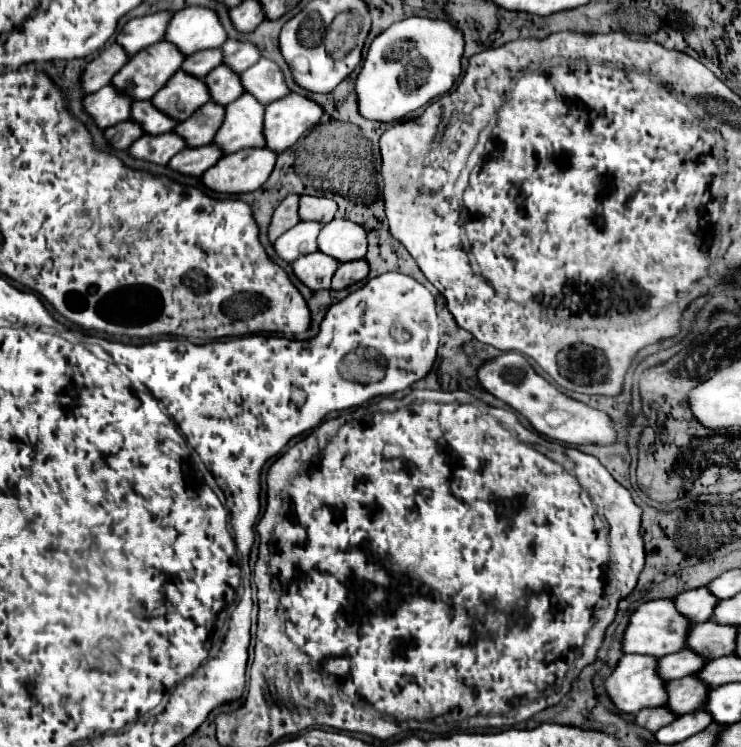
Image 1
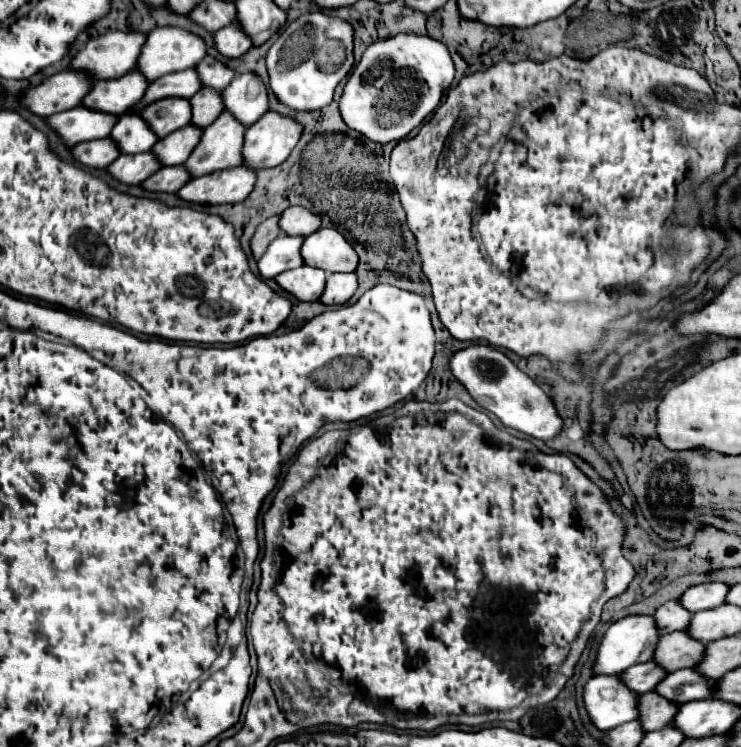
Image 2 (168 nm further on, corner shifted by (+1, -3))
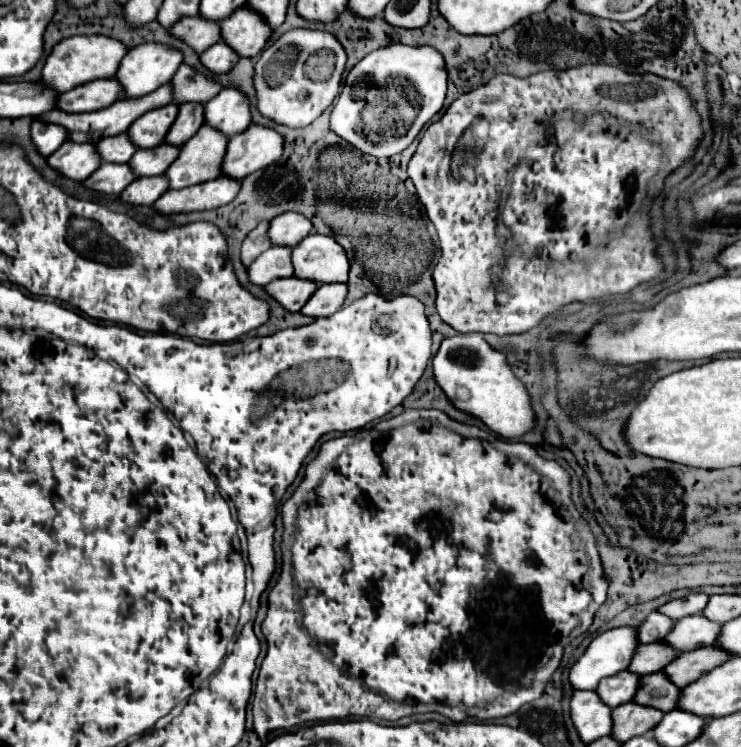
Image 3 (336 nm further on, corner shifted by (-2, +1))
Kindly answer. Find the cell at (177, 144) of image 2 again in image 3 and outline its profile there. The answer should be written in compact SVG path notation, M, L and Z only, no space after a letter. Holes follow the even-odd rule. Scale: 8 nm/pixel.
M160 143L158 147L136 151L136 155L132 157L132 161L128 161L128 165L132 165L136 177L160 175L160 173L168 171L168 167L178 157L178 151L180 151L180 147L176 147L176 145Z

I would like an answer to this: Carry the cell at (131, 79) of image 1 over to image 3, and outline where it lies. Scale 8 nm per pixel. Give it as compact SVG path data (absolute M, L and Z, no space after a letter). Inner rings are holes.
M96 79L92 83L80 85L58 97L58 107L66 113L88 113L100 111L112 105L112 101L124 99L124 87L112 79Z

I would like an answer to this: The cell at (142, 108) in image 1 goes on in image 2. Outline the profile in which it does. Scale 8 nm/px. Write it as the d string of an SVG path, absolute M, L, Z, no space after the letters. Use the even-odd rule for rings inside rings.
M131 113L119 117L119 121L115 123L109 137L113 137L121 155L123 153L125 155L145 153L157 143L155 133L149 131L145 121L139 115L131 115Z

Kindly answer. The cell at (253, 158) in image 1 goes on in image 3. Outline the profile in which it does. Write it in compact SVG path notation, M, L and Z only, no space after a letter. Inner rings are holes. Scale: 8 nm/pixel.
M222 175L208 183L200 183L184 189L170 189L154 203L154 207L162 215L216 209L226 205L228 201L234 201L234 197L240 191L240 185L242 181Z

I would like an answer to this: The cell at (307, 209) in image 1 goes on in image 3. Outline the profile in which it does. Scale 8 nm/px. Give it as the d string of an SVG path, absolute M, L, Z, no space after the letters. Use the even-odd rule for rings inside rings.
M296 211L282 213L270 221L268 235L274 245L298 245L308 233L312 231L312 223L308 223L308 217Z

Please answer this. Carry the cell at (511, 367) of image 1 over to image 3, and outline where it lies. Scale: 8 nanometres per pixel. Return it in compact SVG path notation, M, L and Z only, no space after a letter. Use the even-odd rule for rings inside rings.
M454 335L442 341L434 355L434 377L448 399L462 411L482 419L492 431L506 439L522 437L536 427L532 397L524 383L514 375L502 351L492 349L482 335Z

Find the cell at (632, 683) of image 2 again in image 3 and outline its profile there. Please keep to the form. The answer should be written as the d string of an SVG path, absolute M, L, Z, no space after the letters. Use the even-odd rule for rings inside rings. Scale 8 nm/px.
M626 669L626 671L620 671L620 673L600 681L596 691L606 705L616 707L616 705L622 705L624 701L632 701L638 685L640 685L640 675Z

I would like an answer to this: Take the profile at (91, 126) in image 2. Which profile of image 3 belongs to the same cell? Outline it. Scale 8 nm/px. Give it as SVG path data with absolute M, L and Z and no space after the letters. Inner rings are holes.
M34 119L34 123L32 123L32 139L34 139L38 151L44 157L48 157L68 139L68 129L64 129L62 125L44 123L40 119Z

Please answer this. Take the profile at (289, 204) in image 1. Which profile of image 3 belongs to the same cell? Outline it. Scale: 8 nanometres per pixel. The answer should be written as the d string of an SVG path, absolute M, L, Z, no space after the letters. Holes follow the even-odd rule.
M262 221L256 229L252 229L246 237L246 241L242 243L242 261L248 267L260 253L264 253L266 249L270 249L272 241L268 241L268 221Z

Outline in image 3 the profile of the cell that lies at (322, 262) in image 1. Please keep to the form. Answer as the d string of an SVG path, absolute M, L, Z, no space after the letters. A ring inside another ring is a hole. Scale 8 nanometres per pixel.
M294 275L284 277L284 279L276 279L266 285L266 291L276 301L280 301L284 305L284 309L288 309L288 311L300 311L316 289L318 289L318 283L304 281Z

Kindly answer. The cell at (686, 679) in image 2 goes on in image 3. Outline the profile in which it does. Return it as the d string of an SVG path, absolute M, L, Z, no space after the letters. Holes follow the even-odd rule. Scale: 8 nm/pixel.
M658 671L658 673L650 673L644 675L640 679L640 687L636 693L636 703L640 705L650 705L656 707L660 711L672 711L676 709L678 701L680 701L680 693L682 689L678 685L674 685L666 673Z

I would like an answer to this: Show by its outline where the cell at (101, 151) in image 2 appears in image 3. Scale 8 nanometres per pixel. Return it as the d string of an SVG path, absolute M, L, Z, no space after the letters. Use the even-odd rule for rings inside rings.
M66 141L56 153L48 157L48 163L62 175L74 181L84 181L94 173L94 169L100 167L102 159L96 153L96 145Z

